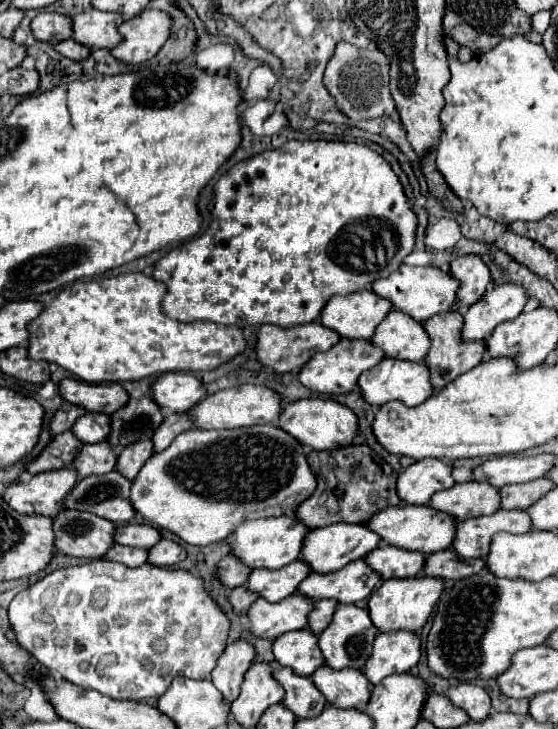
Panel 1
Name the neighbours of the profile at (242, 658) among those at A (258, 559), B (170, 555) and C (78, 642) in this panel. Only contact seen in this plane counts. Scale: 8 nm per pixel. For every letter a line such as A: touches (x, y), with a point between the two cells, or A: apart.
A: apart
B: apart
C: touches (217, 660)

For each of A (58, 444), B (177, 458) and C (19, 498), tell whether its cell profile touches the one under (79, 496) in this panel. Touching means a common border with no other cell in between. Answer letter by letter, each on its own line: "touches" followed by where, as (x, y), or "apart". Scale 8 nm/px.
A: apart
B: touches (129, 498)
C: touches (67, 493)

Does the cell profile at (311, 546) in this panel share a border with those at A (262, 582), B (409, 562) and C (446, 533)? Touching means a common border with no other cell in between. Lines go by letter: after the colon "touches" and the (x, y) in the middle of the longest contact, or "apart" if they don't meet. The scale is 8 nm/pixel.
A: touches (306, 564)
B: touches (372, 551)
C: touches (374, 532)

